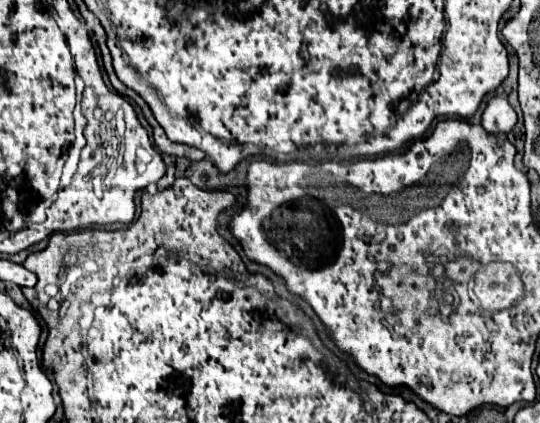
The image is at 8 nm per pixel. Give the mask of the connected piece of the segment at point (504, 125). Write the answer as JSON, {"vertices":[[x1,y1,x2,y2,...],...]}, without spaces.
{"vertices":[[492,98,482,114,482,126,486,132,512,132,516,126,516,112,504,98]]}

